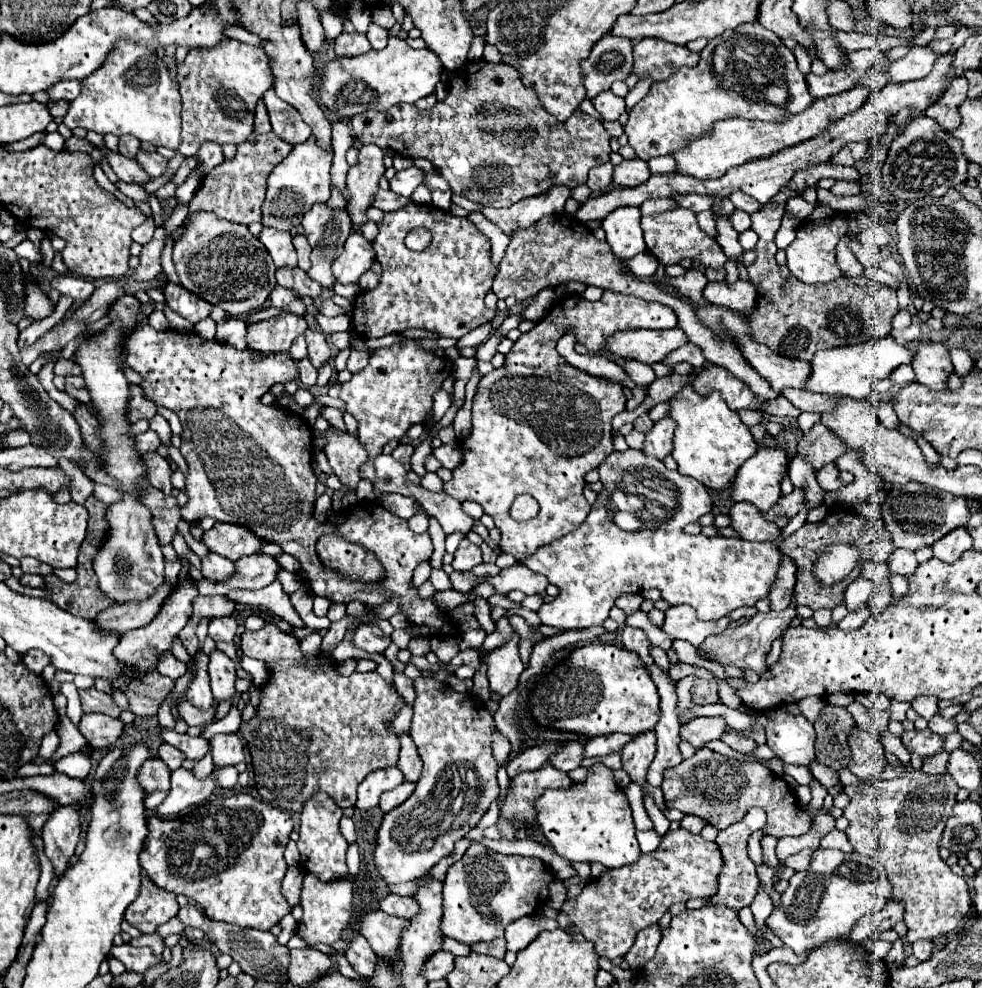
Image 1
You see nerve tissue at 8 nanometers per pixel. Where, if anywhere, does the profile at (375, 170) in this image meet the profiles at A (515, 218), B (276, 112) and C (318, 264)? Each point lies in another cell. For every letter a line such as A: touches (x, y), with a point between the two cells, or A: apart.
A: apart
B: apart
C: touches (350, 219)

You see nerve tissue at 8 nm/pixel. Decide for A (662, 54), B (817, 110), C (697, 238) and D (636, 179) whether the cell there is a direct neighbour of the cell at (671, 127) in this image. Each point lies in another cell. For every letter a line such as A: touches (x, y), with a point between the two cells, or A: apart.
A: touches (677, 70)
B: touches (745, 119)
C: apart
D: touches (641, 158)

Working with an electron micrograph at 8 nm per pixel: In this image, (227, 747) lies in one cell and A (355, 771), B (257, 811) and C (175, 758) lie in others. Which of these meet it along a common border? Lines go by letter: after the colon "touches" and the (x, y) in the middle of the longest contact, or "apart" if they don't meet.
A: touches (244, 741)
B: apart
C: apart

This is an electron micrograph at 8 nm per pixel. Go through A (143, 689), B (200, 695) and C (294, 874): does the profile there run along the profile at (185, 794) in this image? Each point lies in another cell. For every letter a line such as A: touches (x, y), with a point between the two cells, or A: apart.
A: apart
B: apart
C: apart

